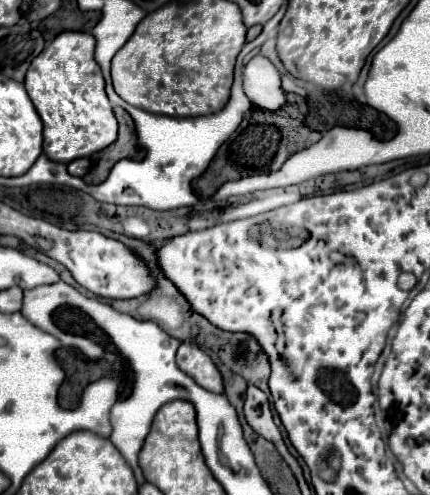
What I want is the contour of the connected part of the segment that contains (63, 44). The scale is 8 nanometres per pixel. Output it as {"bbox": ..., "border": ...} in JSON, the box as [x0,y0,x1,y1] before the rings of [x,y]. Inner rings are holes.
{"bbox":[25,31,117,163],"border":[[[65,31],[33,59],[25,89],[43,119],[43,153],[59,163],[89,157],[117,139],[117,119],[105,93],[101,67],[93,59],[95,37],[81,31]]]}

